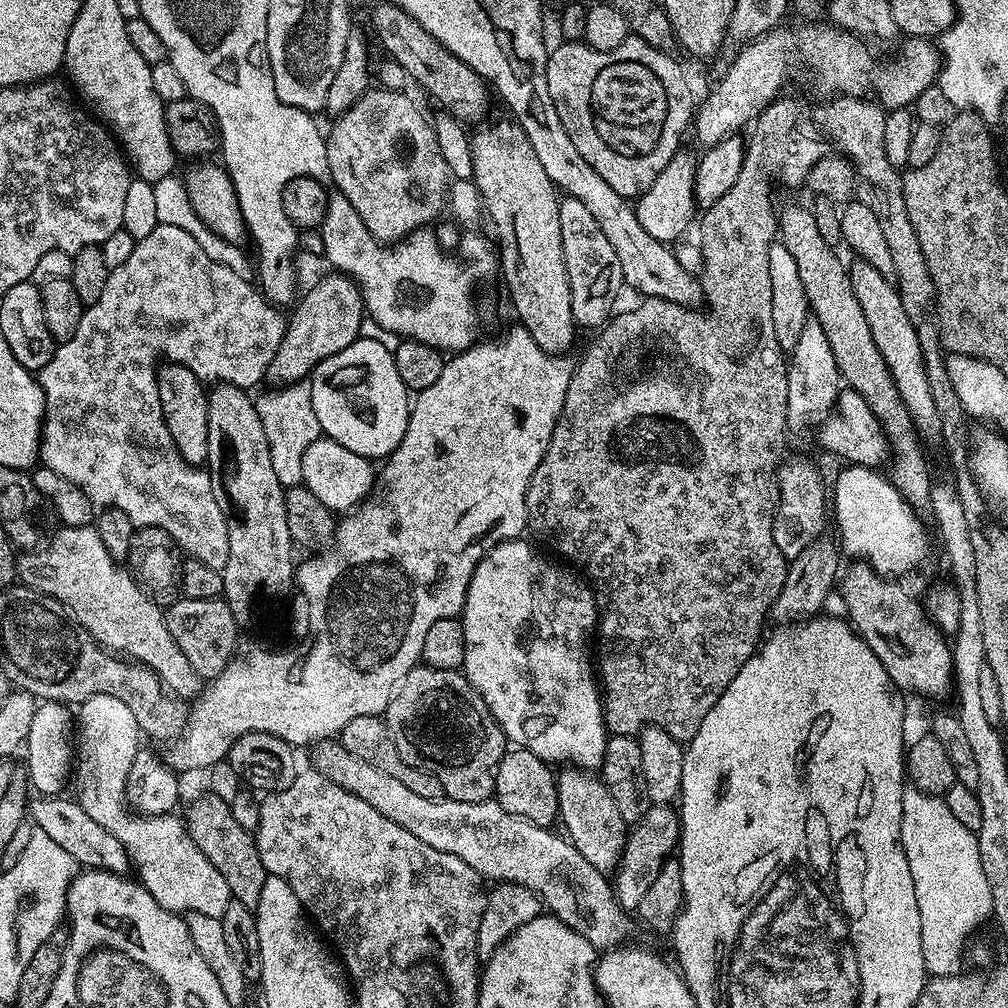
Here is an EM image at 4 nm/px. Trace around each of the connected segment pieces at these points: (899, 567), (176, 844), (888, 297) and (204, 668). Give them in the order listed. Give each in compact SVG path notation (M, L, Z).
M844 466L837 474L836 485L830 488L830 512L836 515L840 531L838 548L845 557L853 556L853 561L868 564L879 576L904 578L900 576L923 562L928 552L928 532L891 479L883 480L880 475L875 468L859 466Z
M94 694L94 698L86 698L78 708L78 731L74 736L74 799L77 804L102 826L102 830L110 830L118 842L128 851L131 867L136 868L135 875L144 889L166 910L177 914L197 912L198 914L210 914L221 916L226 906L232 899L230 886L226 886L226 878L214 870L210 858L198 850L194 838L190 838L187 823L179 820L179 815L146 816L128 807L128 795L126 794L126 782L130 774L130 766L134 762L134 754L142 746L142 733L130 706L126 702L114 698L111 694Z
M859 258L853 261L853 264L850 264L850 275L854 286L854 298L858 298L858 306L862 306L862 314L866 314L866 326L870 326L874 346L878 346L894 378L896 389L910 414L915 431L920 434L925 432L926 435L935 437L940 431L938 410L930 394L930 382L926 378L924 355L918 346L916 327L906 314L906 306L902 306L897 285L889 277L878 274L878 270L870 266L870 262Z
M181 598L165 611L165 620L174 642L177 642L178 648L189 659L202 680L209 680L222 674L240 641L239 624L236 623L226 600Z

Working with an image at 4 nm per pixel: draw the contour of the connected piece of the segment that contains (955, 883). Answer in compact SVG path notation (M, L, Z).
M905 787L900 844L908 859L910 878L914 878L914 898L918 898L918 915L922 917L922 962L929 977L957 975L968 935L979 926L980 920L992 916L990 888L982 870L976 835L950 814L950 806L946 806L943 795L932 796L914 787Z

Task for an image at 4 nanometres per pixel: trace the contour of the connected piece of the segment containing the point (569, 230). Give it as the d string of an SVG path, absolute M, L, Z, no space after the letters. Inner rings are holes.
M564 196L558 210L558 230L562 234L562 258L566 262L566 278L570 280L570 306L581 329L599 329L608 323L616 307L616 295L625 287L622 262L614 254L614 246L598 230L598 222L578 202L578 198Z

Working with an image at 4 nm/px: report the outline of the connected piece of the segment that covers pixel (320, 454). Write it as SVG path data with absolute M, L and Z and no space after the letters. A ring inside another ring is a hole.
M327 438L310 443L302 457L302 484L333 514L347 513L357 502L369 499L377 480L373 461L366 456L355 456L346 446Z

